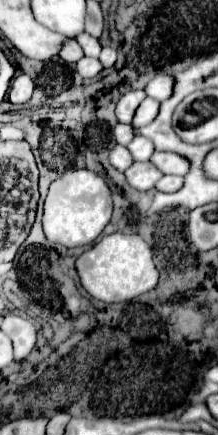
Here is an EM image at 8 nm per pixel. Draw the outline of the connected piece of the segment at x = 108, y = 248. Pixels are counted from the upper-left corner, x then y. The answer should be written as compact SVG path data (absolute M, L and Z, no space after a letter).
M121 232L109 234L103 240L99 240L93 248L85 250L77 258L77 274L79 274L81 286L89 292L89 296L93 296L95 300L101 300L101 302L131 302L135 296L141 296L149 290L153 290L157 286L157 278L159 278L159 272L153 264L151 246L139 234L121 234Z

